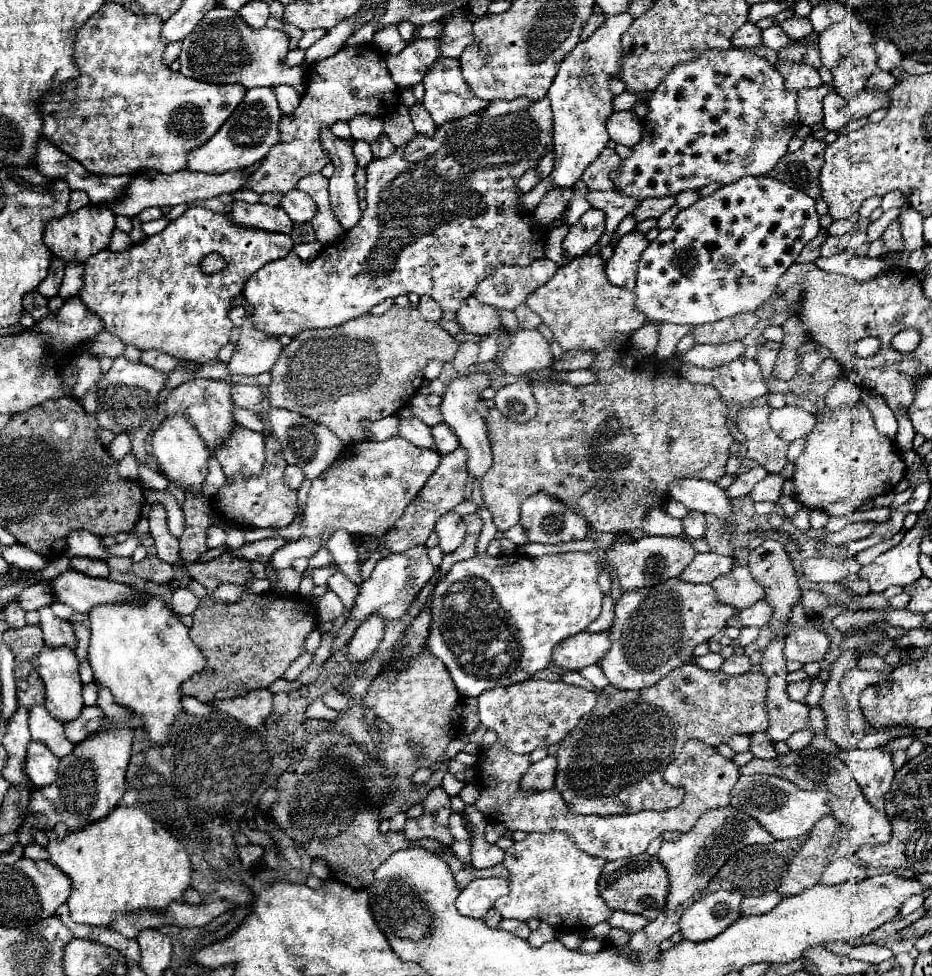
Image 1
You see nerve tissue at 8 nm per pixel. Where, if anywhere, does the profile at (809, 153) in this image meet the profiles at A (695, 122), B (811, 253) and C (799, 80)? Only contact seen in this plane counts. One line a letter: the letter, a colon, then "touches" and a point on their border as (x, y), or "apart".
A: touches (777, 162)
B: apart
C: apart

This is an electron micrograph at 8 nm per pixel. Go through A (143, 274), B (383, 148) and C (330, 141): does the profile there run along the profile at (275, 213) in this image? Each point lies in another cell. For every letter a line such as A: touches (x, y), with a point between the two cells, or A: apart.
A: touches (256, 227)
B: apart
C: apart

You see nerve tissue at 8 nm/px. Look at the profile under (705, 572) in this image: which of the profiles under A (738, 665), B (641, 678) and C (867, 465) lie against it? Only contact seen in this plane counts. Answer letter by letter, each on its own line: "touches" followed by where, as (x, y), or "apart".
A: apart
B: touches (693, 583)
C: apart

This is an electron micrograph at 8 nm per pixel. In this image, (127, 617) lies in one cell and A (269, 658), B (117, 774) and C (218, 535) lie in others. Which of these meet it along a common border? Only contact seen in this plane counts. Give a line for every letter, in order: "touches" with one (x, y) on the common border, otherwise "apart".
A: touches (202, 654)
B: touches (124, 707)
C: apart

